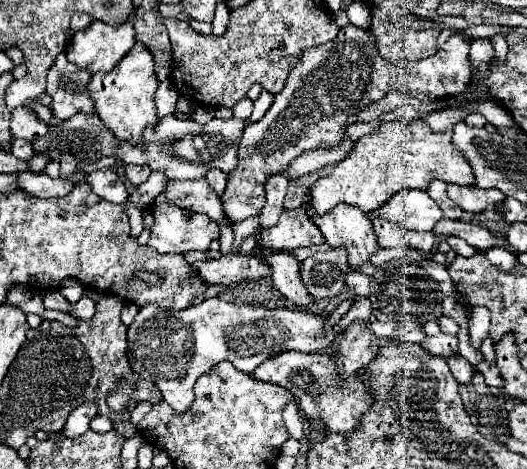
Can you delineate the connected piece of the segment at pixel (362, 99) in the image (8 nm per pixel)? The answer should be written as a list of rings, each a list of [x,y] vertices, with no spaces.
[[[346,25],[330,43],[306,49],[266,115],[256,123],[248,123],[242,133],[239,146],[258,146],[258,150],[246,150],[246,155],[240,156],[238,167],[228,173],[228,185],[220,197],[226,219],[238,223],[258,215],[264,207],[264,183],[270,175],[284,173],[290,163],[306,151],[338,145],[346,129],[346,119],[382,99],[386,93],[398,91],[428,103],[464,91],[472,75],[468,43],[462,33],[454,33],[436,55],[422,59],[422,63],[398,65],[380,57],[368,31]]]

